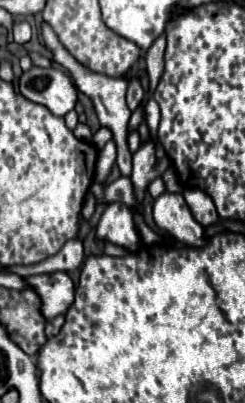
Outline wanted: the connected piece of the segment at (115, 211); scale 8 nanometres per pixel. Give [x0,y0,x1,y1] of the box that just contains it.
[96,202,140,250]

